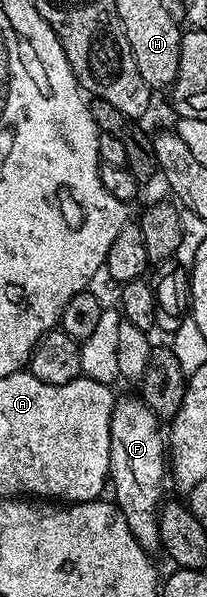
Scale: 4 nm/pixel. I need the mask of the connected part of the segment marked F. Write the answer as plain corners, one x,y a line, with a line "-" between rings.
137,394
115,398
110,426
110,478
113,498
124,513
124,521
145,551
159,550
162,537
158,512
164,502
162,486
168,483
168,443
160,421

